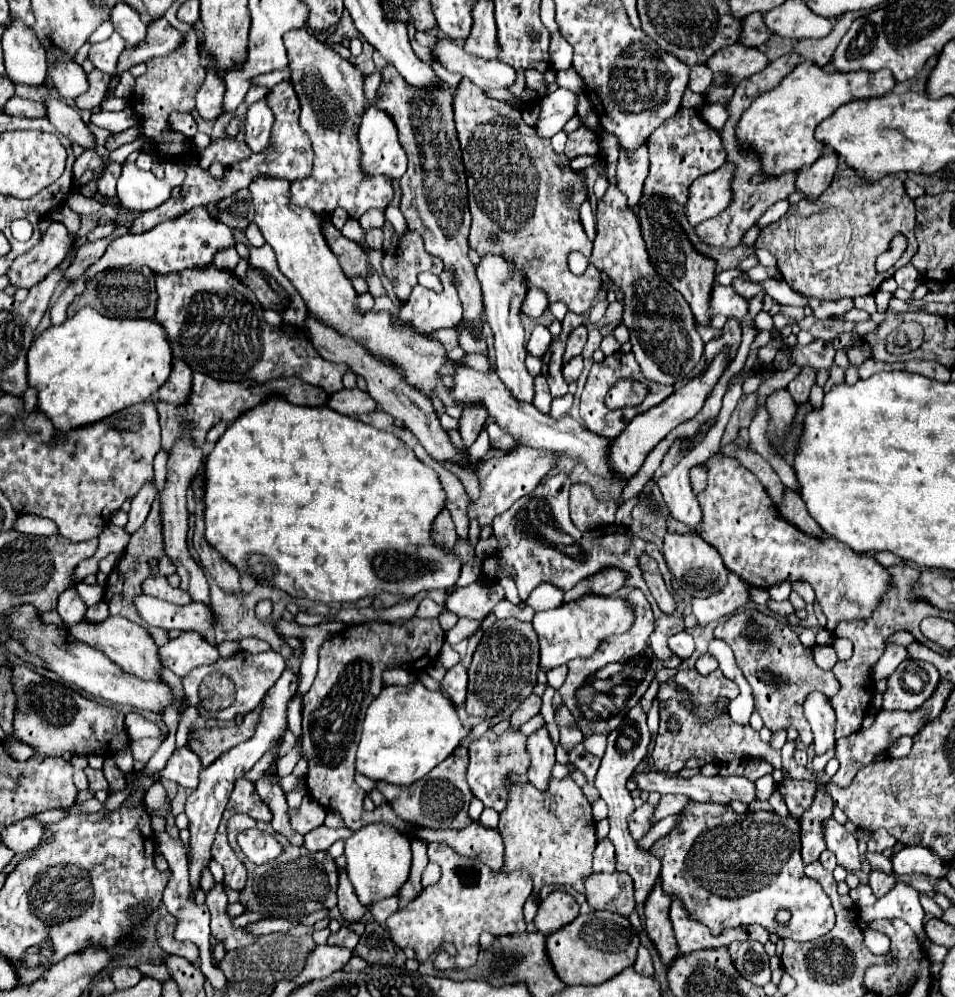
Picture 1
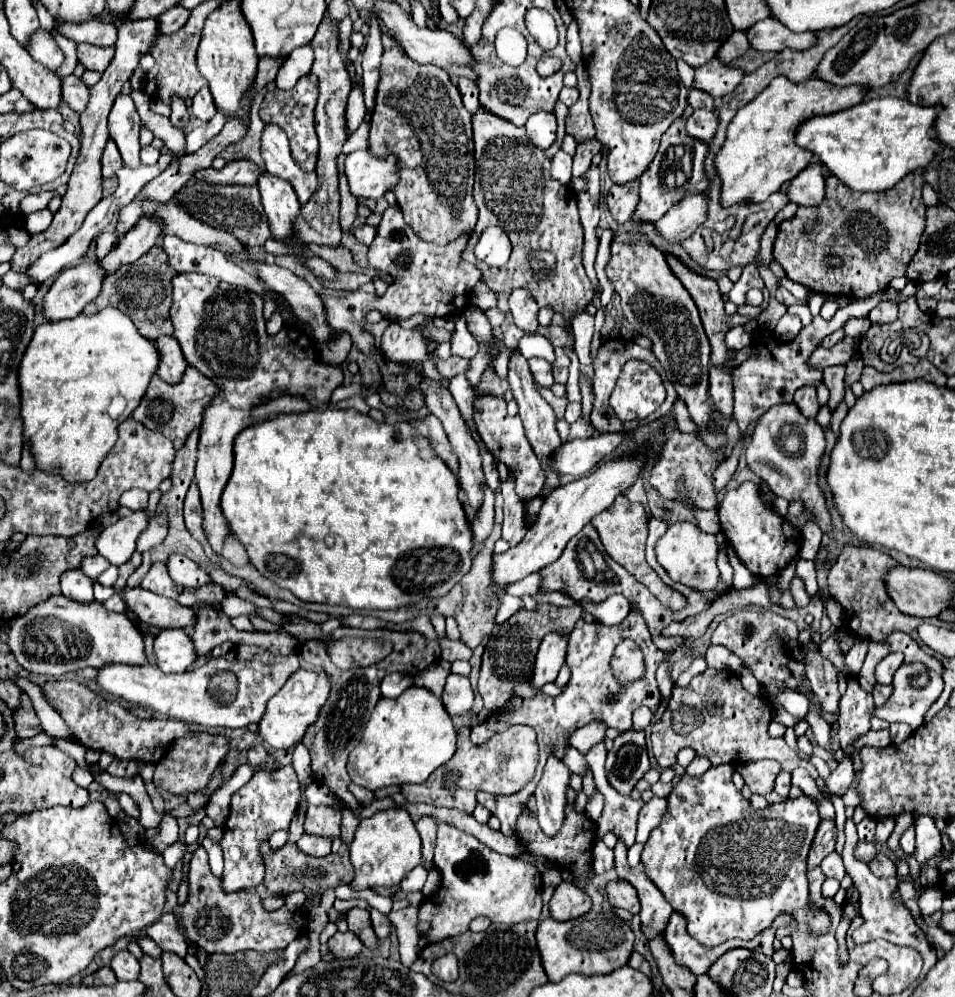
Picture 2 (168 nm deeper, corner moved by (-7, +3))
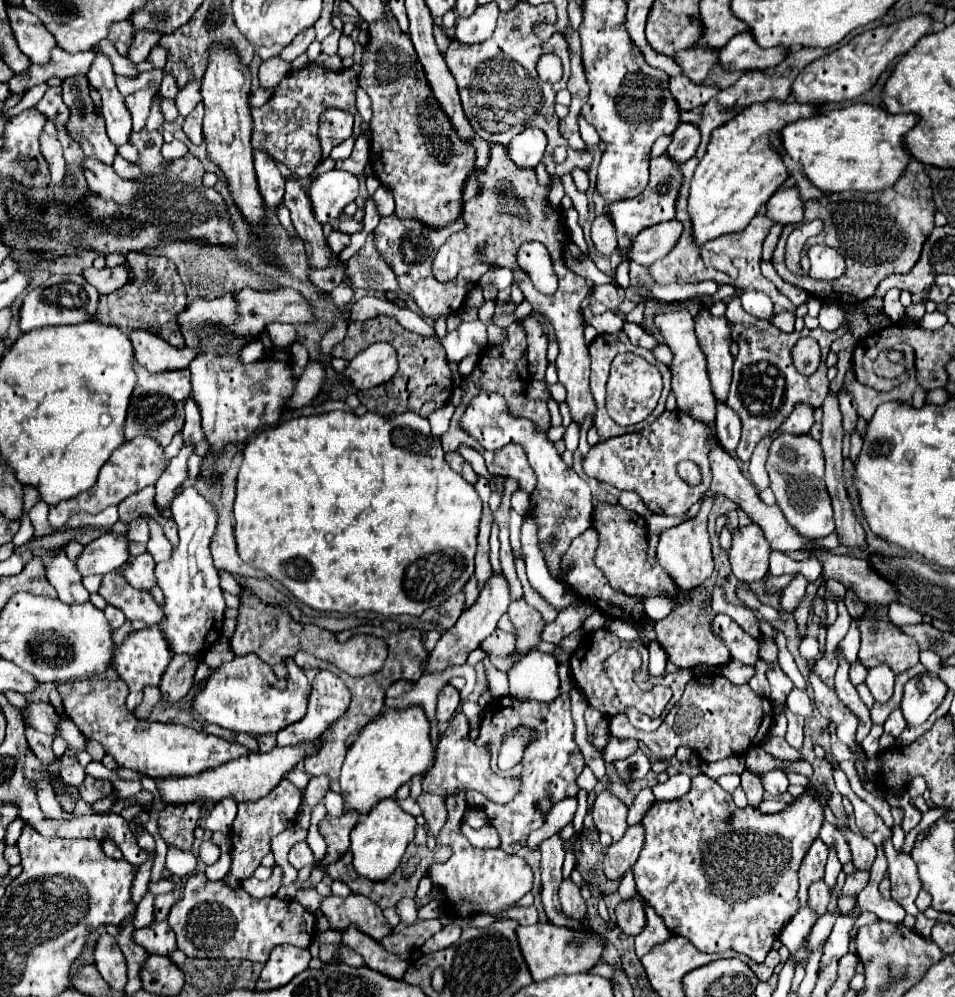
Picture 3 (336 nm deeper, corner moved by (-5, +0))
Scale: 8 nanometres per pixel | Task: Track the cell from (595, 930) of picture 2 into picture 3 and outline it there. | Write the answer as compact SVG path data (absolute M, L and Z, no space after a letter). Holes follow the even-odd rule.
M535 923L535 925L521 927L517 931L517 937L519 937L519 949L527 961L527 967L531 969L533 981L545 981L555 975L589 971L599 963L603 941L605 941L605 937L599 937L591 929L573 931L567 927L555 927L551 923Z

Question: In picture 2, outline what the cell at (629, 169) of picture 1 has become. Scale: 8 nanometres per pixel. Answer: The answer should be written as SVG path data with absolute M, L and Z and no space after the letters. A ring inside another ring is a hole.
M639 178L625 186L613 186L607 192L607 204L611 214L619 224L627 222L633 216L633 210L637 208L637 198L639 198Z

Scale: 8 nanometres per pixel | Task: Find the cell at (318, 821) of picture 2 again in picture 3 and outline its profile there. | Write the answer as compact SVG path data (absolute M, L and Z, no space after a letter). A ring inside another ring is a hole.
M345 813L341 817L325 815L325 819L321 821L319 831L327 841L327 853L325 853L325 859L319 862L319 868L315 868L310 874L309 879L314 887L323 880L322 869L327 866L327 863L337 861L343 853L349 851L349 833L357 821L359 821L357 813Z

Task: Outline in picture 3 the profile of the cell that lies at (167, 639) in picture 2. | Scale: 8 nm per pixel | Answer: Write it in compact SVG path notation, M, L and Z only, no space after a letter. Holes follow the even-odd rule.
M145 627L141 631L131 631L123 643L119 643L115 647L115 653L113 653L113 659L111 659L111 665L113 669L119 673L119 677L127 683L129 687L129 697L127 697L127 709L133 711L137 707L137 703L141 703L143 699L143 689L147 685L159 685L161 681L161 675L163 671L167 669L169 661L171 661L171 651L169 651L169 645L167 641L163 639L163 633L157 629L157 627Z

